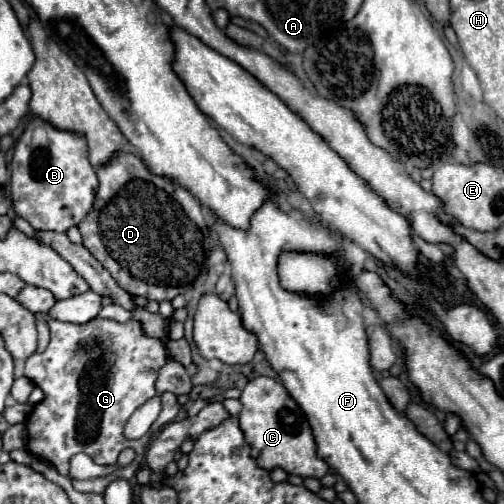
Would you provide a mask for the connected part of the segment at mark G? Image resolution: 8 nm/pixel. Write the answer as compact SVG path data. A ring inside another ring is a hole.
M93 318L85 324L51 320L49 332L49 346L25 360L25 376L45 392L45 398L33 408L27 420L27 450L53 464L61 476L67 476L69 460L77 452L91 456L97 464L115 464L125 448L133 448L137 454L135 460L129 466L117 468L111 476L73 480L73 488L79 492L103 494L111 480L131 480L135 476L153 436L181 410L177 396L165 392L161 396L163 410L151 430L139 440L127 440L123 434L129 416L157 394L155 380L167 362L167 354L159 340L143 336L135 320L125 324L101 318Z

